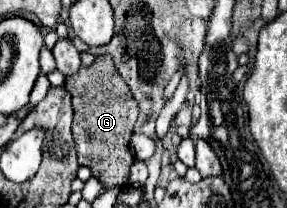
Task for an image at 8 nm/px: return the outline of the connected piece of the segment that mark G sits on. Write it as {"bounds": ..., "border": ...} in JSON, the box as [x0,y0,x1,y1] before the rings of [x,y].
{"bounds":[64,56,138,190],"border":[[[96,56],[92,66],[82,66],[74,76],[66,78],[64,86],[72,94],[72,134],[80,166],[88,166],[106,190],[126,186],[130,166],[134,164],[134,154],[130,152],[130,136],[138,118],[138,102],[134,100],[128,84],[118,76],[112,56]]]}

